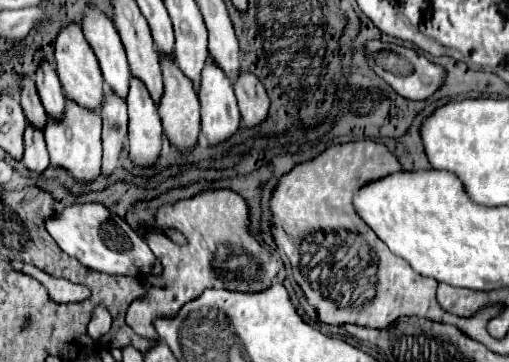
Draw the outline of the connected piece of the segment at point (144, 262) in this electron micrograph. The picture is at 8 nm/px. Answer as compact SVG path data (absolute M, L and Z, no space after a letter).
M100 203L70 205L60 215L48 219L46 229L64 253L76 257L88 269L108 275L162 275L162 265L154 265L156 257L146 241L124 219L112 215Z

